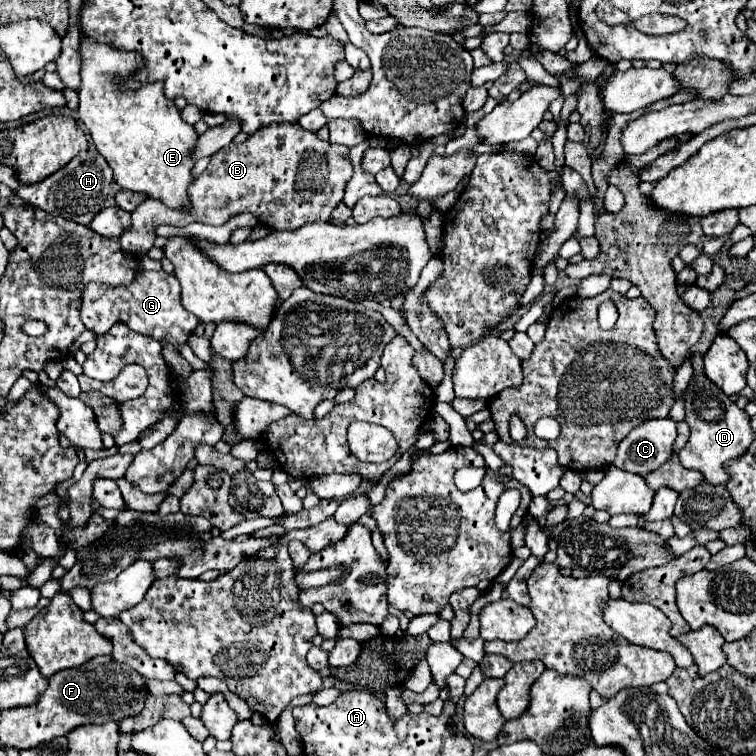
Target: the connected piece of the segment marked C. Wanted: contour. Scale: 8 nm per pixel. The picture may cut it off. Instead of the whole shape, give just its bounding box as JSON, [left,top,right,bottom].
[613,418,677,476]

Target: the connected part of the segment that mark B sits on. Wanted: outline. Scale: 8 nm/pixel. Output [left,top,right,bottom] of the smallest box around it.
[119,122,353,256]

